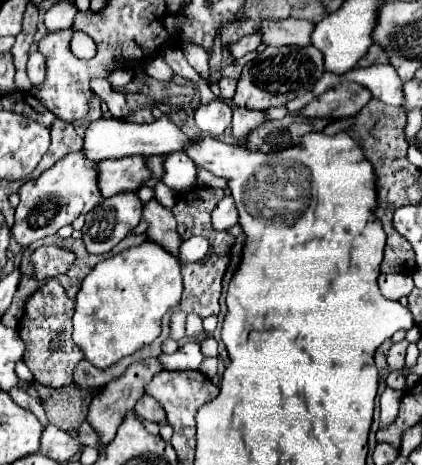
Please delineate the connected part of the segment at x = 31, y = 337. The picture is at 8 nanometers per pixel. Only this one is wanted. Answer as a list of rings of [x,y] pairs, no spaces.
[[[56,280],[44,282],[26,302],[18,334],[26,342],[24,362],[30,368],[34,380],[42,386],[62,388],[72,384],[74,366],[84,358],[84,352],[72,342],[72,314],[74,302],[66,296],[64,288]]]

